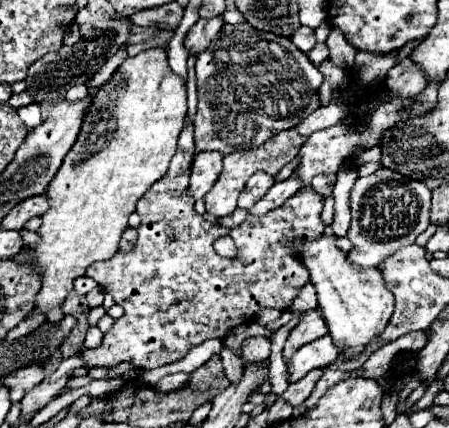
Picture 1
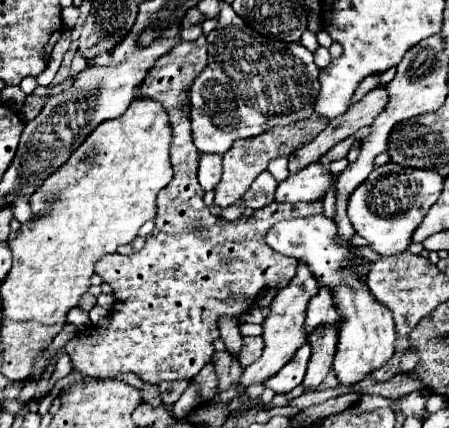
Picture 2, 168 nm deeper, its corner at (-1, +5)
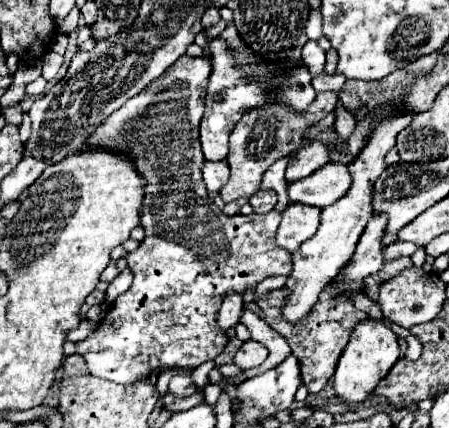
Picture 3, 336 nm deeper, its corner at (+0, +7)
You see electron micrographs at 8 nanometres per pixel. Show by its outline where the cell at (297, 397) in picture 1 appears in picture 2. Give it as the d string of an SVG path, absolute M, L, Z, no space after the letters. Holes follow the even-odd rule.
M323 326L323 330L315 330L315 334L309 334L309 344L313 348L313 354L303 380L303 386L307 390L315 390L329 374L337 346L335 338L339 338L335 334L335 326Z

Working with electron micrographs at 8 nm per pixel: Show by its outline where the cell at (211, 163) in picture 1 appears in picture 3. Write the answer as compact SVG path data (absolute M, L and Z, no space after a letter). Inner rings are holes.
M206 160L204 168L202 168L202 176L204 176L204 184L206 184L208 192L220 192L220 188L226 184L226 180L230 176L226 160L220 160L220 162Z

